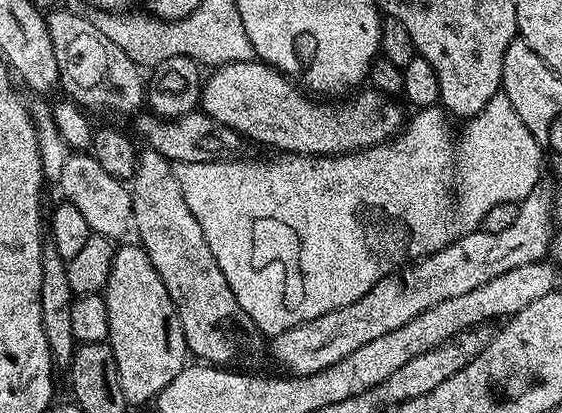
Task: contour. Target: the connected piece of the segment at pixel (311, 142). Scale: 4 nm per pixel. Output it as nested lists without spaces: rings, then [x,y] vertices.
[[[252,60],[250,62],[234,62],[212,69],[206,75],[201,89],[201,110],[221,125],[233,128],[244,139],[252,138],[263,146],[272,146],[272,151],[289,154],[306,154],[308,156],[334,156],[350,154],[357,150],[368,150],[371,146],[379,146],[399,133],[405,125],[405,113],[398,106],[394,97],[387,97],[374,88],[363,88],[356,98],[348,97],[339,100],[336,106],[330,106],[330,101],[314,102],[302,94],[304,91],[286,74],[269,66],[265,62]]]

